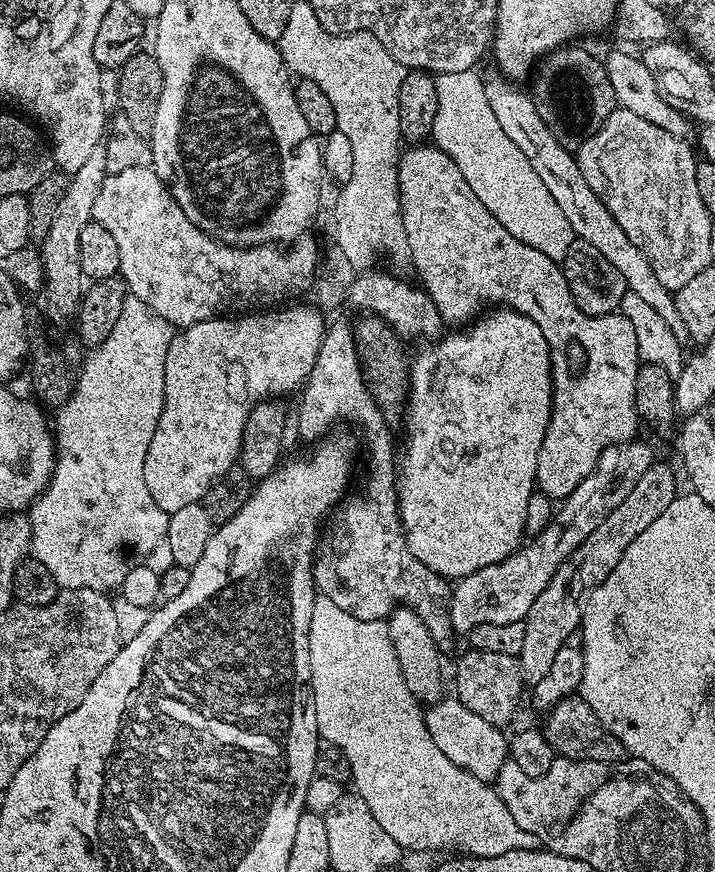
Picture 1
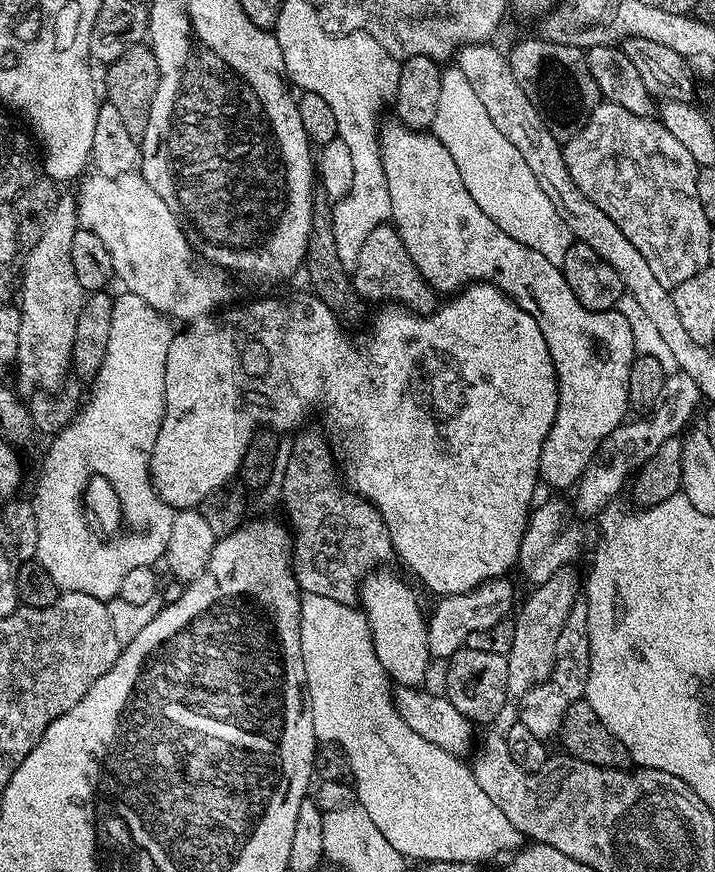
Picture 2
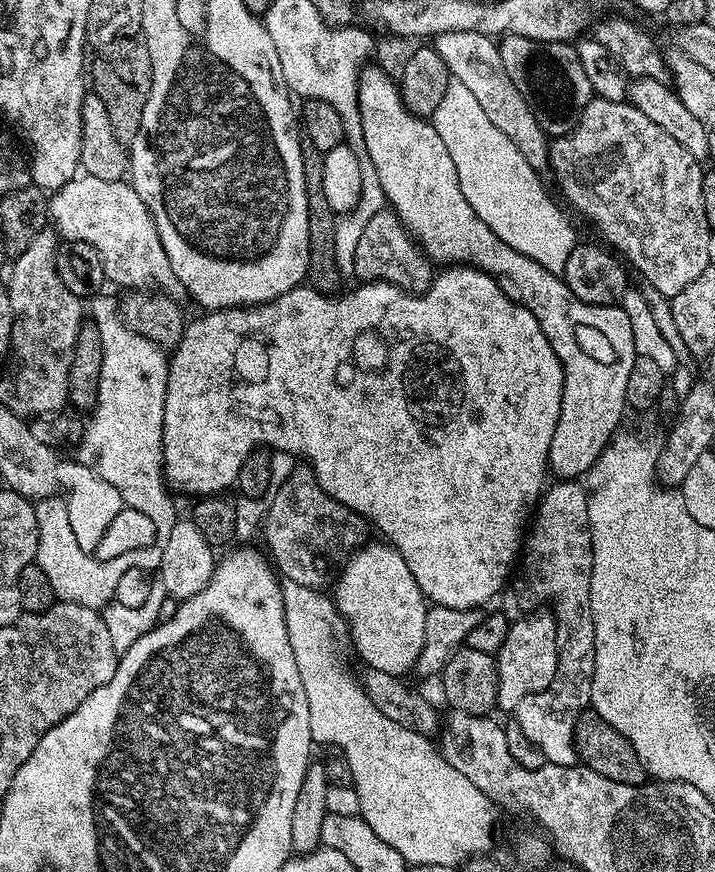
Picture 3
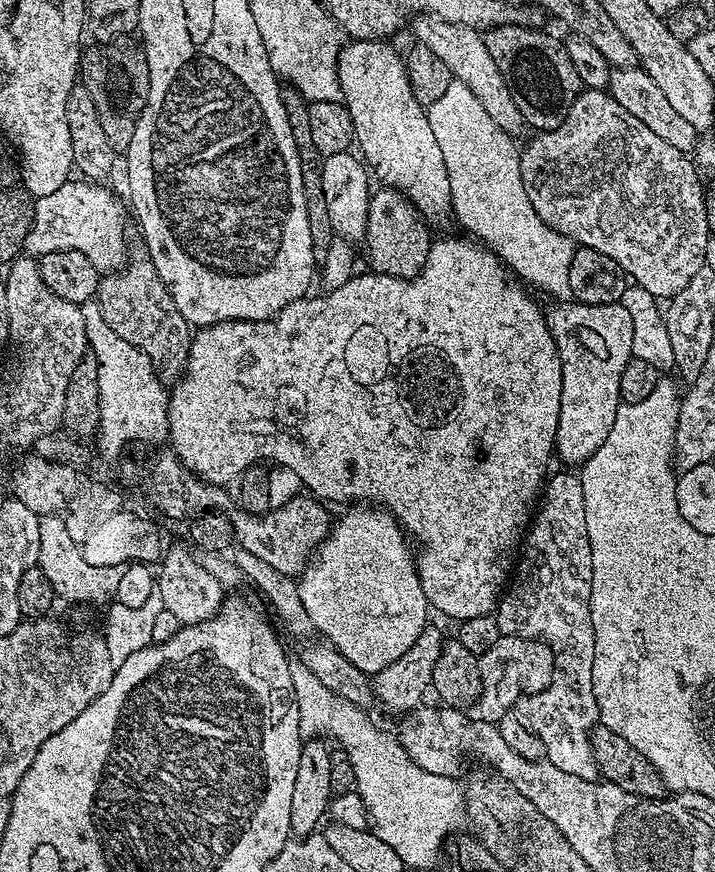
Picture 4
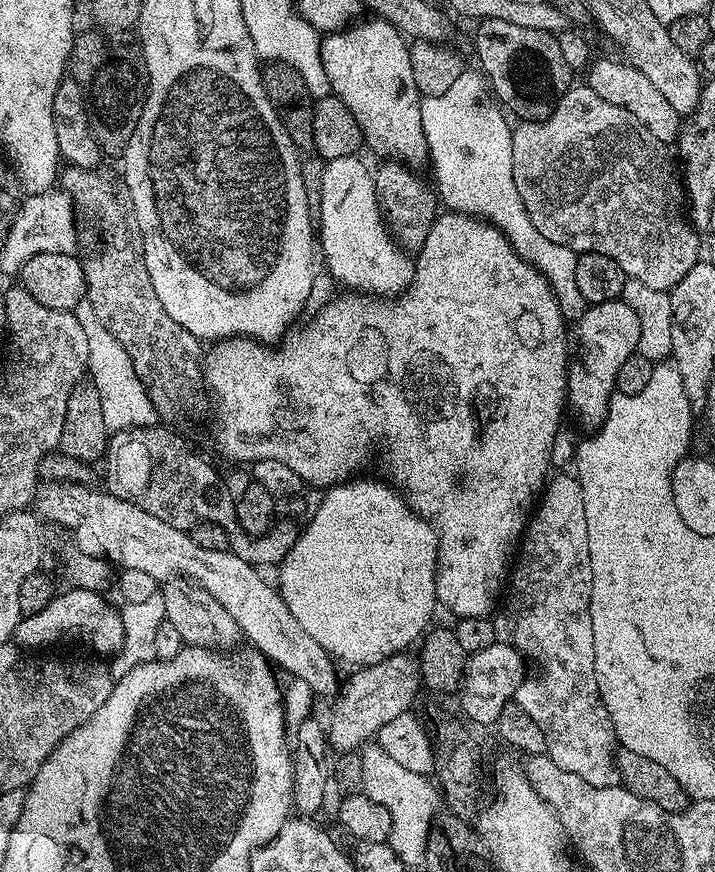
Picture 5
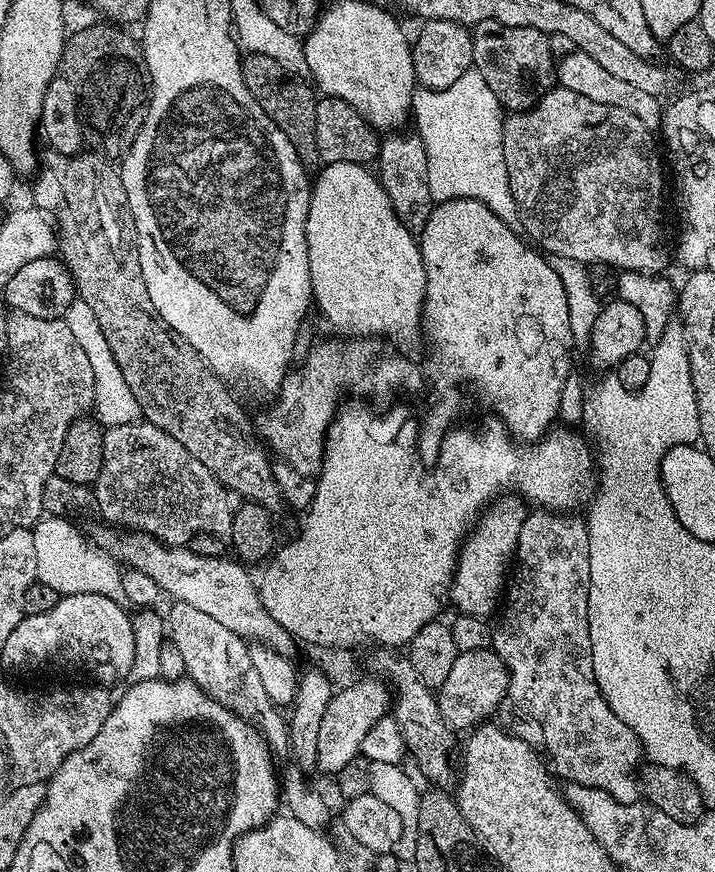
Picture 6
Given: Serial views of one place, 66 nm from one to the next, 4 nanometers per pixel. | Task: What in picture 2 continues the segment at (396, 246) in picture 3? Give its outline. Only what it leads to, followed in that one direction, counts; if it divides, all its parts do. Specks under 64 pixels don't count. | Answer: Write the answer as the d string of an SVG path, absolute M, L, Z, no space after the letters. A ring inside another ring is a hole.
M391 223L379 224L370 234L370 238L366 238L366 242L362 244L362 251L358 254L358 266L350 275L357 296L365 302L384 300L380 302L391 302L393 305L407 308L409 312L417 314L434 312L438 307L437 292L429 286L426 278L422 278L418 266L414 264L414 258L410 258L410 254L406 252L406 246L402 242L398 230Z

